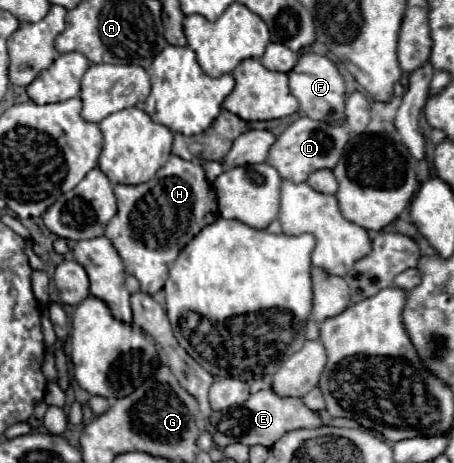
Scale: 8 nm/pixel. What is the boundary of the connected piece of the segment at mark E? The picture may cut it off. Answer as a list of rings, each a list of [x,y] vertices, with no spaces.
[[[271,389],[253,393],[243,405],[235,405],[223,411],[213,411],[209,421],[205,421],[205,431],[213,435],[213,443],[217,447],[227,447],[231,443],[243,443],[243,445],[265,445],[271,447],[279,437],[283,437],[287,431],[293,429],[313,429],[319,427],[321,419],[315,411],[307,409],[301,399],[295,397],[279,397]]]

